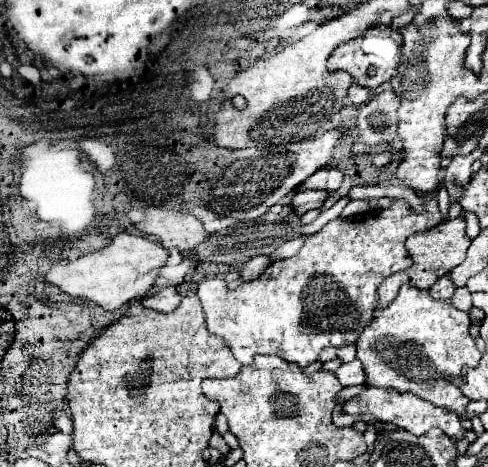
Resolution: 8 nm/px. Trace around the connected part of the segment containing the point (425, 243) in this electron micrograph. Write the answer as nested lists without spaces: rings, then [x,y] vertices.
[[[456,217],[456,219],[448,219],[448,221],[442,221],[440,225],[424,231],[424,233],[414,233],[408,237],[406,241],[406,249],[412,257],[412,267],[406,269],[406,271],[400,271],[400,273],[394,273],[390,275],[388,279],[382,281],[382,285],[378,287],[378,295],[380,295],[380,301],[378,301],[378,311],[392,303],[400,285],[404,283],[410,283],[418,289],[430,289],[440,277],[448,275],[458,263],[464,261],[466,257],[466,249],[470,245],[470,239],[464,237],[464,229],[466,229],[466,219],[464,217]]]

